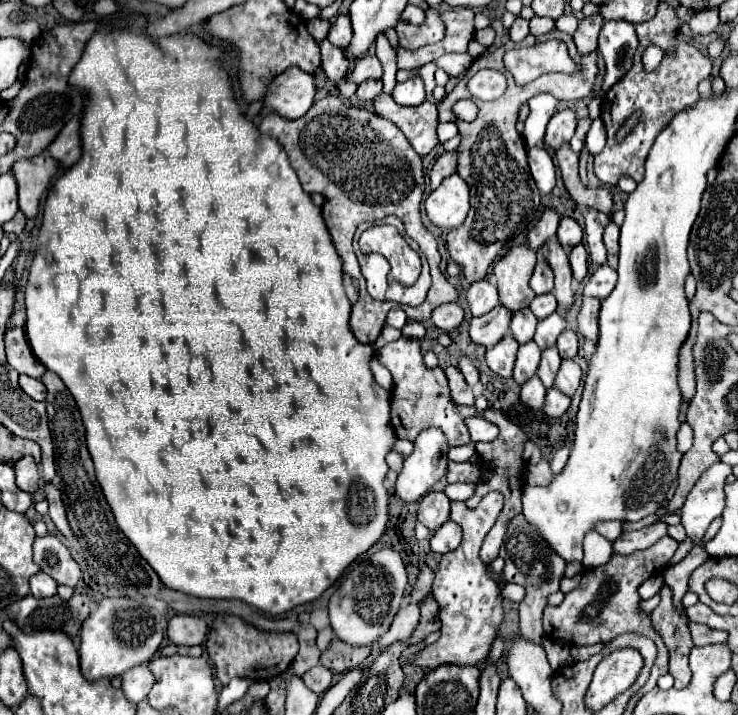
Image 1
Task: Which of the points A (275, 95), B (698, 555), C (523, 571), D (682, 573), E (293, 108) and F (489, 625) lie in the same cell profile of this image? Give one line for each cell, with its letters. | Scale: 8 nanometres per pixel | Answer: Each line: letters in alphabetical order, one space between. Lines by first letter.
A E
B D
C
F

